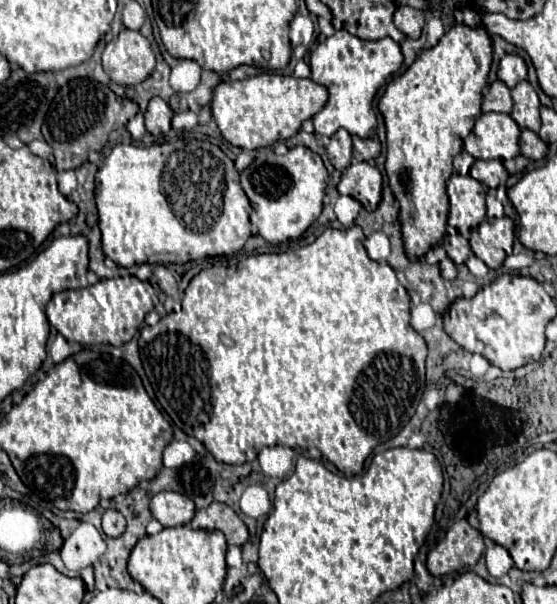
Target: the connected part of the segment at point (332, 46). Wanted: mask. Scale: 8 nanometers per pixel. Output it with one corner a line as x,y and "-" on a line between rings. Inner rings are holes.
337,30
325,42
311,52
311,80
329,90
329,100
321,112
313,116
315,132
333,136
339,128
359,138
371,138
377,130
377,116
373,110
373,98
385,80
395,74
403,64
401,46
391,38
361,40
345,30

